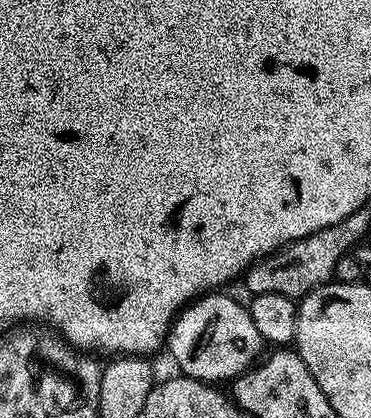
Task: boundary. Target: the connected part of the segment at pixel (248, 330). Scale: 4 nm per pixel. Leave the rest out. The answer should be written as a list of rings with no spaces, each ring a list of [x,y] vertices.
[[[228,293],[199,296],[182,308],[180,314],[172,320],[168,328],[166,351],[172,354],[181,376],[203,383],[224,385],[237,379],[242,372],[249,371],[261,358],[266,344],[247,306],[224,294]]]

